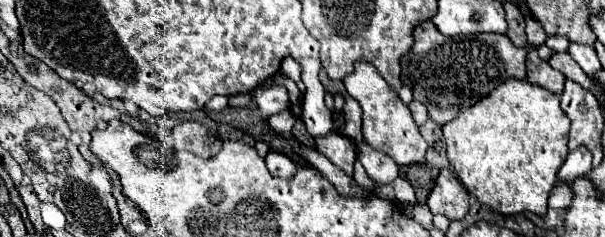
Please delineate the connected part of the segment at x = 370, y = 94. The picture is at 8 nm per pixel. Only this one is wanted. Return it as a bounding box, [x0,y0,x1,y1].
[344,64,426,164]

